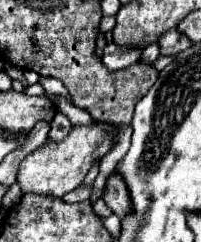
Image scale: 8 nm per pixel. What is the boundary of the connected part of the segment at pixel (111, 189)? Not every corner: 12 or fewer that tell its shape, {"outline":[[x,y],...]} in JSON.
{"outline":[[120,176],[106,182],[102,200],[118,216],[128,214],[128,192]]}

